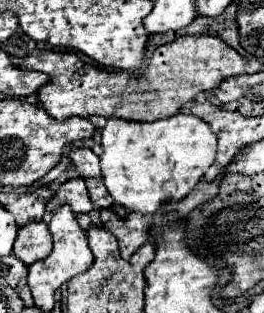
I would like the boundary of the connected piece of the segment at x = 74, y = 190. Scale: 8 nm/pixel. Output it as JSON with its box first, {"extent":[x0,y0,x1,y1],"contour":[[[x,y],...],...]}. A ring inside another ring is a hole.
{"extent":[46,177,94,215],"contour":[[[80,177],[70,179],[70,181],[66,181],[64,185],[60,185],[60,189],[58,189],[56,195],[52,197],[52,201],[48,201],[46,211],[48,211],[48,213],[54,213],[54,211],[56,211],[58,207],[62,207],[62,205],[70,205],[76,215],[80,215],[80,213],[90,213],[90,211],[94,209],[92,201],[90,201],[90,195],[88,195],[88,191],[86,191],[86,185],[84,185],[84,181],[82,181]]]}

